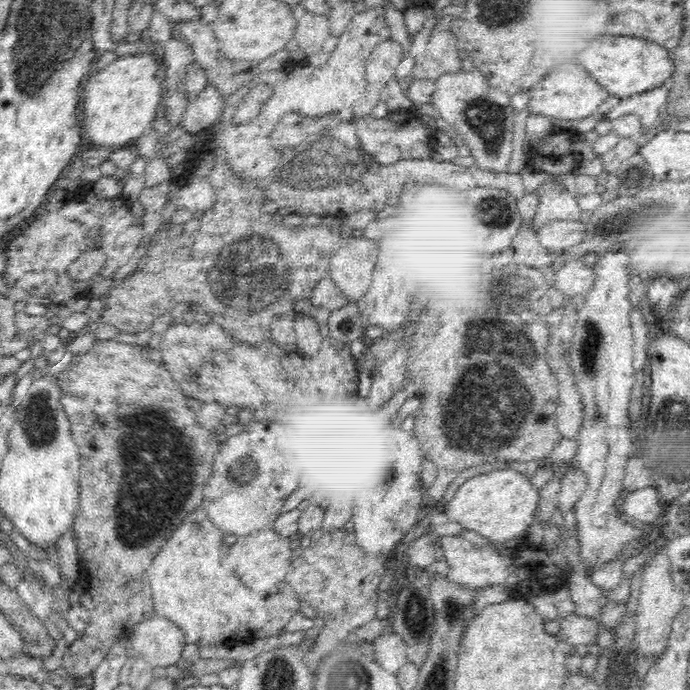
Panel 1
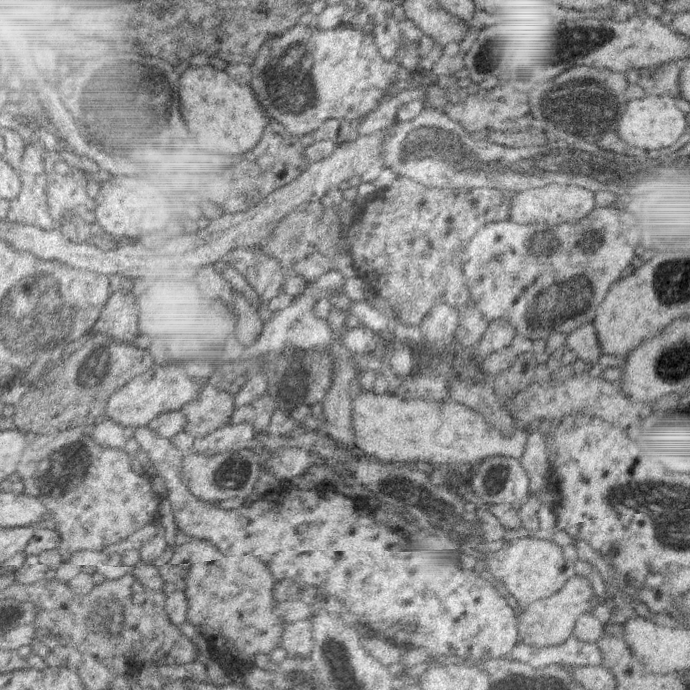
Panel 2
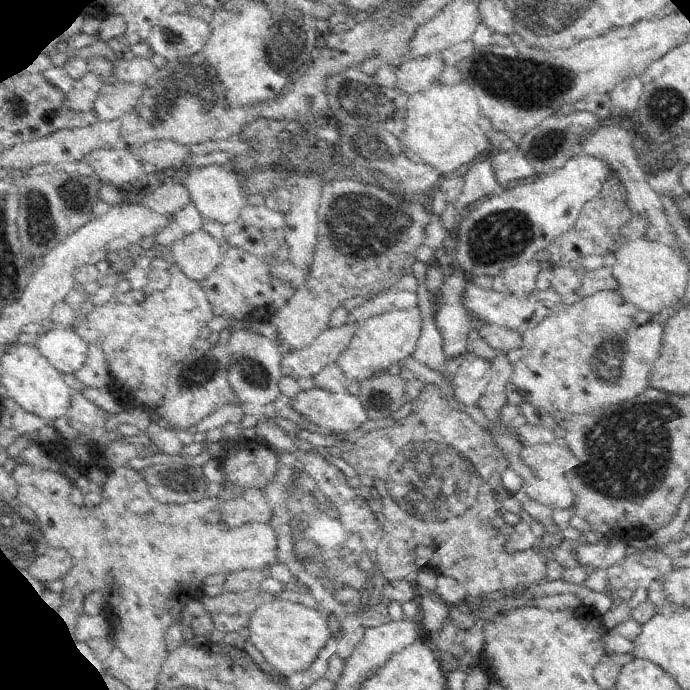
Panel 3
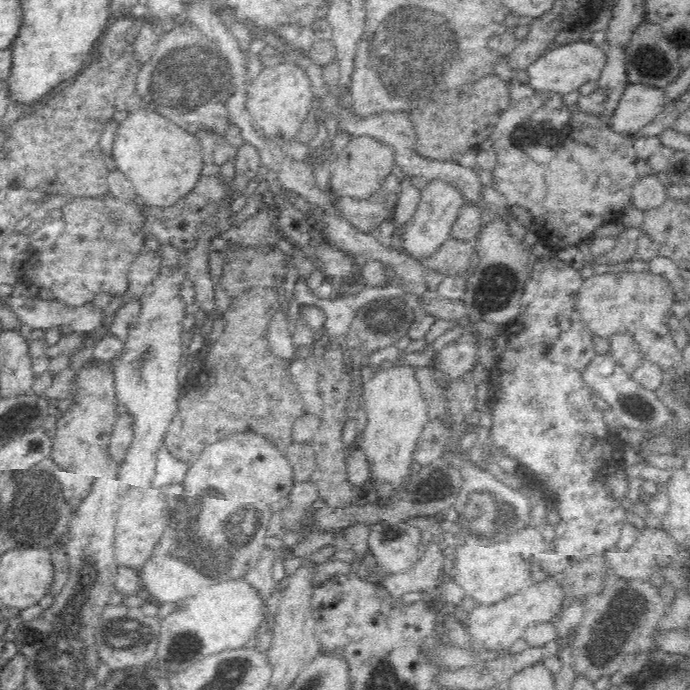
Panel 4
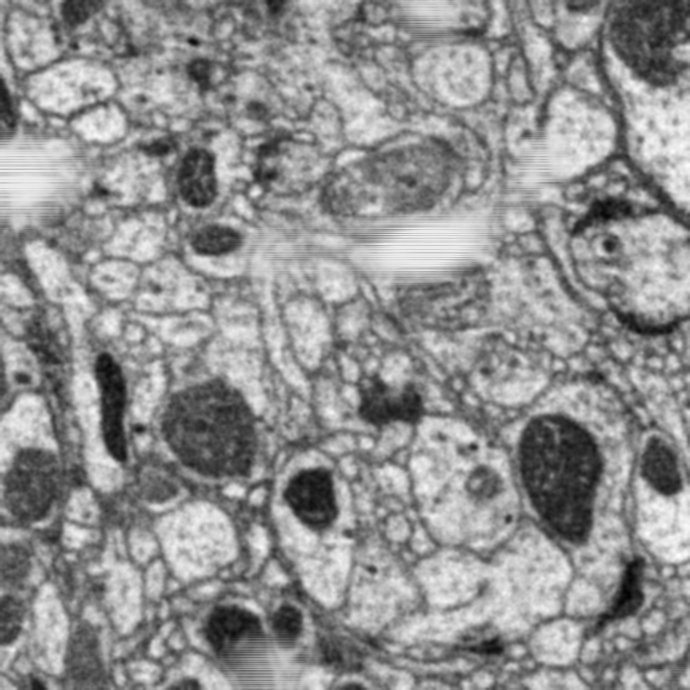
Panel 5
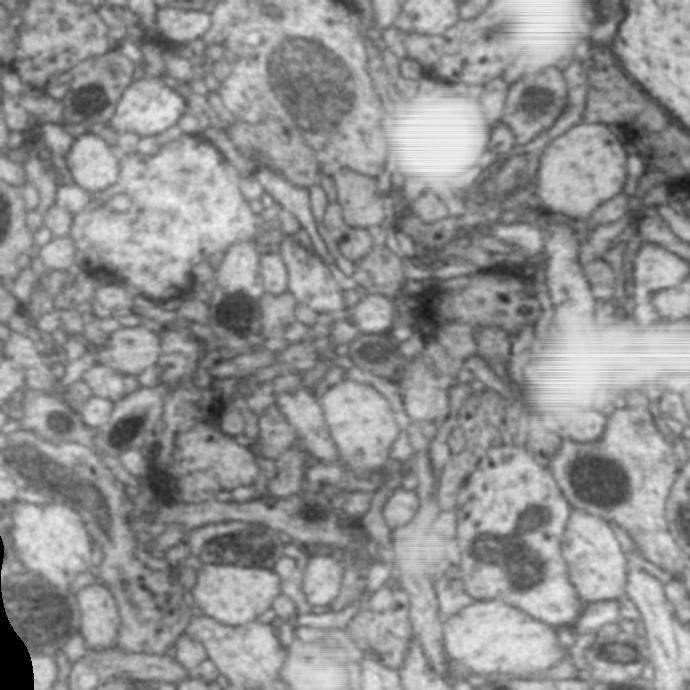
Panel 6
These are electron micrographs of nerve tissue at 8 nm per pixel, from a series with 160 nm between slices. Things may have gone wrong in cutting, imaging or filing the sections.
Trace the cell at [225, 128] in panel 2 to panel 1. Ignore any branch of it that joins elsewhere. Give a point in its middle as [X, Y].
[120, 101]

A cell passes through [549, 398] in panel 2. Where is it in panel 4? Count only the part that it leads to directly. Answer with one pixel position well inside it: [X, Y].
[293, 646]

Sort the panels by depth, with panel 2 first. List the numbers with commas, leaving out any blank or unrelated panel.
2, 4, 6, 3, 5, 1

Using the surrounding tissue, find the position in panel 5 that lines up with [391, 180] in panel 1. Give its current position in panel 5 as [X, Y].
[304, 208]

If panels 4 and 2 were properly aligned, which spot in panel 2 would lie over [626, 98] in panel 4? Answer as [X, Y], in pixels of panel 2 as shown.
[1, 527]

